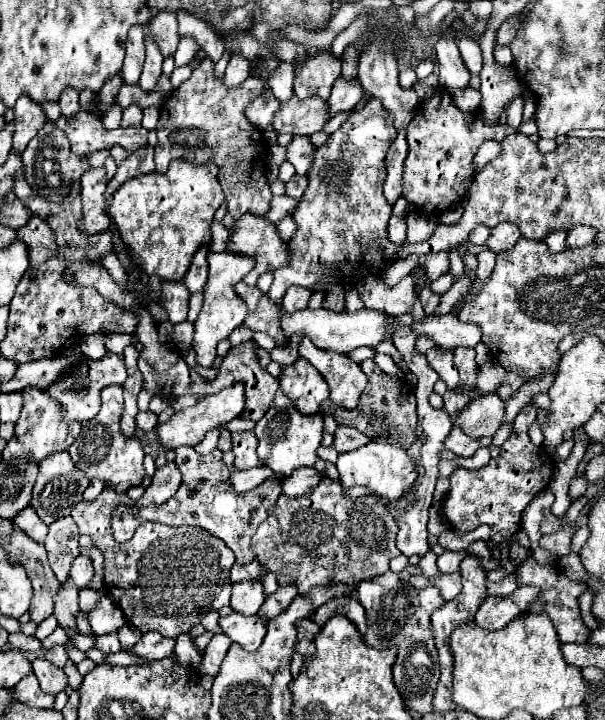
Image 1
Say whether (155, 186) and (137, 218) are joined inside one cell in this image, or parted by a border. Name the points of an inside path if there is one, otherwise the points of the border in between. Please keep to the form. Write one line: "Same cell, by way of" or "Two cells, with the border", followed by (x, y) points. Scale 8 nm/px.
Same cell, by way of (141, 199)

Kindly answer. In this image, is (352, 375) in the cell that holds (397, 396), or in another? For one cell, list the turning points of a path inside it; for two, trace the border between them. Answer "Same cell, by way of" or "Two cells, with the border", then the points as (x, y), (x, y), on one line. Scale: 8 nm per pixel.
Two cells, with the border (329, 401), (333, 405), (341, 406), (345, 409), (356, 408), (359, 404), (361, 393), (367, 387), (367, 376), (363, 369), (360, 368), (360, 365)

